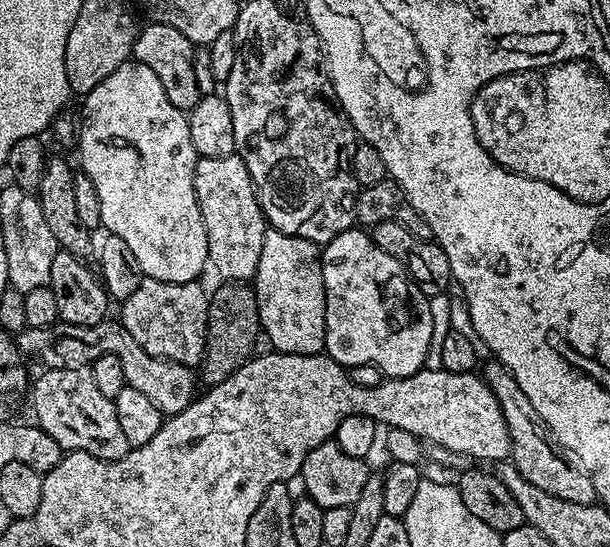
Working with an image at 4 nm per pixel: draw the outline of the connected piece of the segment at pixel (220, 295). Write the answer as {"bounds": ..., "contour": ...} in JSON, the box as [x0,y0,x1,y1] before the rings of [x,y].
{"bounds":[199,282,261,386],"contour":[[[221,282],[218,285],[209,296],[205,352],[199,364],[199,380],[200,383],[202,380],[205,386],[223,383],[254,355],[253,347],[257,344],[257,336],[259,340],[261,326],[261,319],[257,316],[257,293],[252,287],[241,282]]]}

